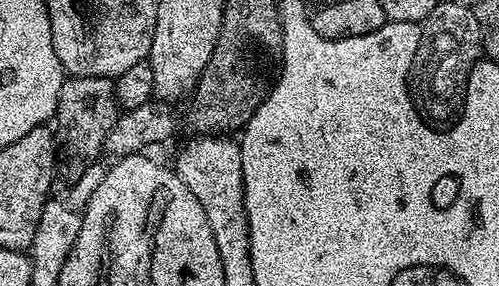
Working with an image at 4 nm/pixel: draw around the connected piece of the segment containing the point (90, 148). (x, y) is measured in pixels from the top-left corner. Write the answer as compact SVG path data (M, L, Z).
M66 76L59 91L55 114L55 136L59 146L59 161L65 164L69 179L83 175L91 162L102 156L105 140L119 116L119 102L114 82L107 77Z

